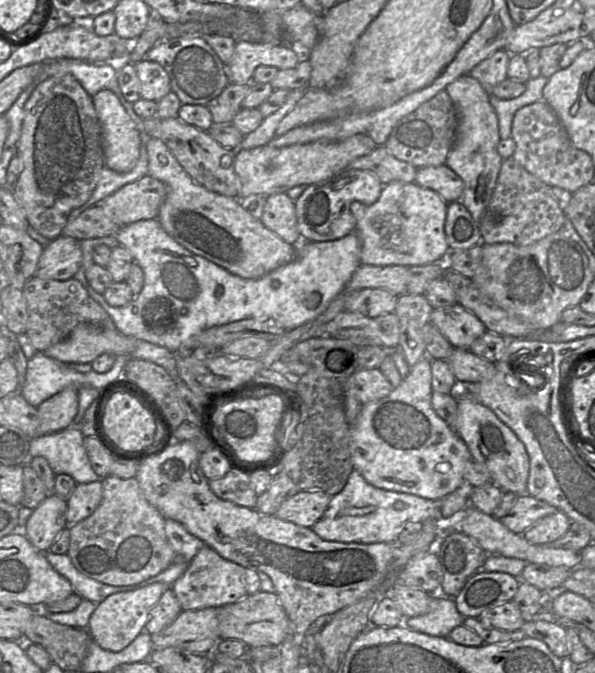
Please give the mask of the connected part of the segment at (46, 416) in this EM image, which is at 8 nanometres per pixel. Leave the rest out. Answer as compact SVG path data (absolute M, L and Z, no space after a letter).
M65 388L37 406L39 435L64 430L75 423L78 411L76 388Z

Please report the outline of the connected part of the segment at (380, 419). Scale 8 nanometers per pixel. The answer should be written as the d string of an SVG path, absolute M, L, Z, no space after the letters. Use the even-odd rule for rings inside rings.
M426 355L388 396L362 405L357 419L349 425L350 453L354 469L374 487L443 500L465 485L463 476L472 457L464 441L432 408L431 361Z

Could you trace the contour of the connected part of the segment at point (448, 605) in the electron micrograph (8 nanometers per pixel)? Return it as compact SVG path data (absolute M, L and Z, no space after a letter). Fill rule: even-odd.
M431 594L431 611L427 614L405 619L404 625L416 632L431 636L448 637L464 617L458 612L453 598Z

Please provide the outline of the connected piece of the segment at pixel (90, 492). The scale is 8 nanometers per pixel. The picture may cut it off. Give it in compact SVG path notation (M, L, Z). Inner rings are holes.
M101 479L77 484L67 501L67 524L74 525L94 513L103 496Z

